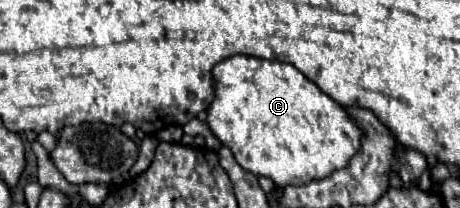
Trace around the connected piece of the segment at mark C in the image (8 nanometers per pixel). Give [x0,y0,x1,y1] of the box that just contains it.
[206,54,360,188]

